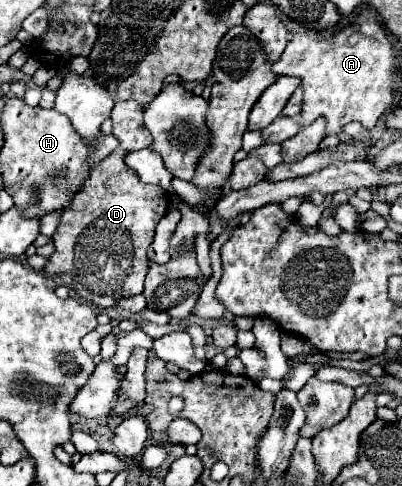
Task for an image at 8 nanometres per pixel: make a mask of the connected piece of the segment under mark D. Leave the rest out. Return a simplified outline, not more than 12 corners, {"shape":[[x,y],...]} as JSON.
{"shape":[[137,101],[91,169],[45,271],[99,309],[143,293],[169,195],[125,153],[151,145]]}

